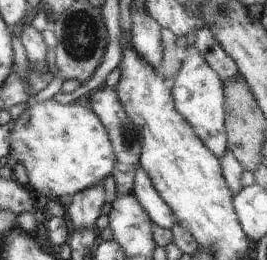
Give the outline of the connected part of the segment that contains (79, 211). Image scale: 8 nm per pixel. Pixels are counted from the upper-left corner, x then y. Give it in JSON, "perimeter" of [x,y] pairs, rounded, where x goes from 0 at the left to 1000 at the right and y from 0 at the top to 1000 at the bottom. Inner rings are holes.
{"perimeter":[[[386,700],[277,746],[266,781],[243,792],[243,838],[258,846],[266,881],[311,885],[311,877],[333,877],[341,885],[341,877],[352,877],[363,862],[363,838],[378,831],[397,754],[401,738],[393,738]]]}

